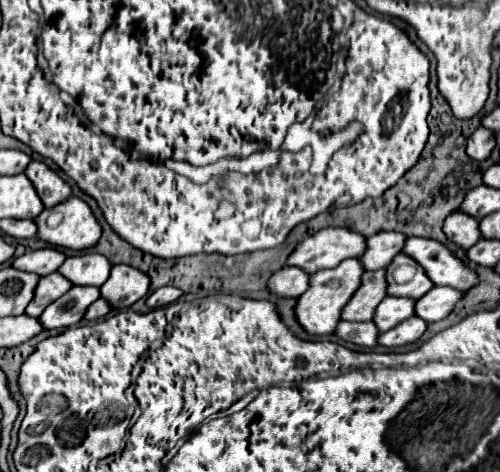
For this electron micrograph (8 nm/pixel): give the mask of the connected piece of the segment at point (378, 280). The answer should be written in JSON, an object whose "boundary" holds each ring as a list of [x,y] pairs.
{"boundary":[[[384,270],[364,272],[360,288],[354,292],[350,302],[342,308],[340,318],[348,322],[368,322],[374,316],[376,306],[384,300]]]}

